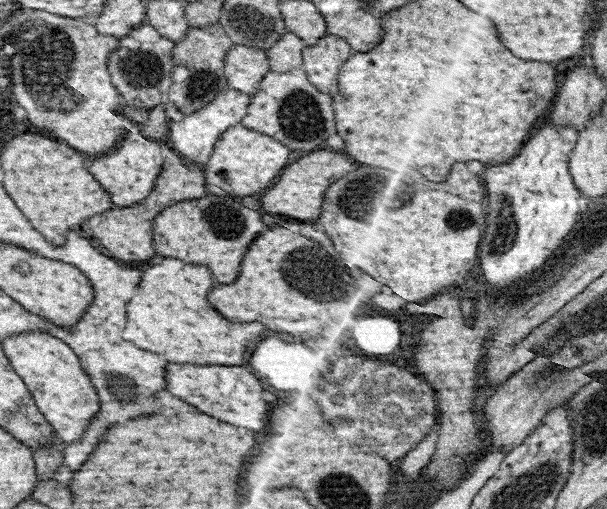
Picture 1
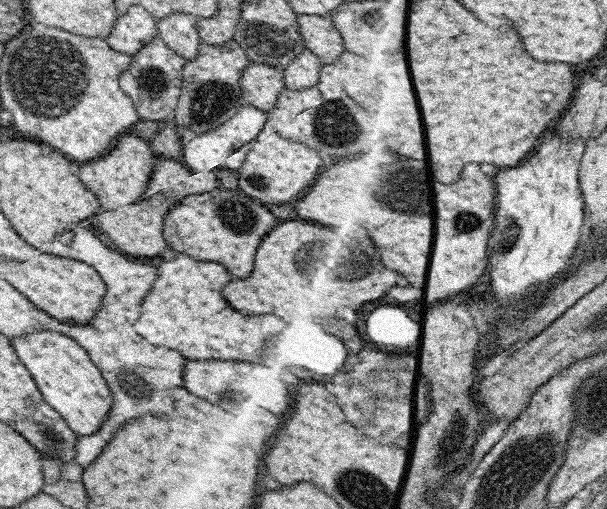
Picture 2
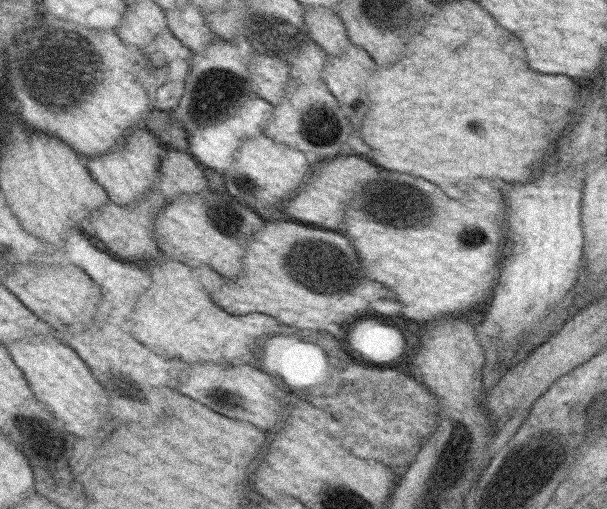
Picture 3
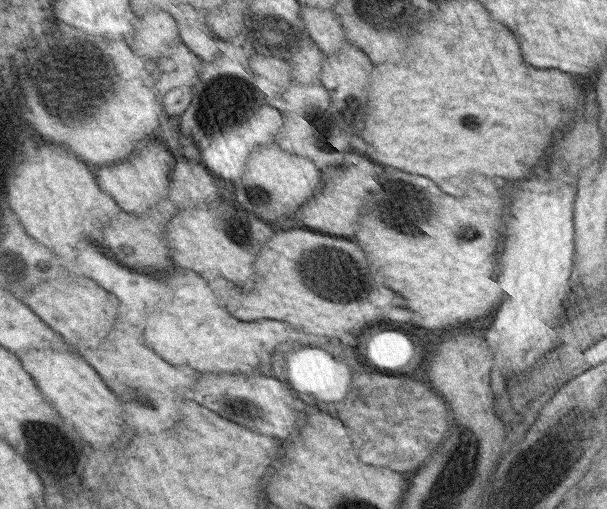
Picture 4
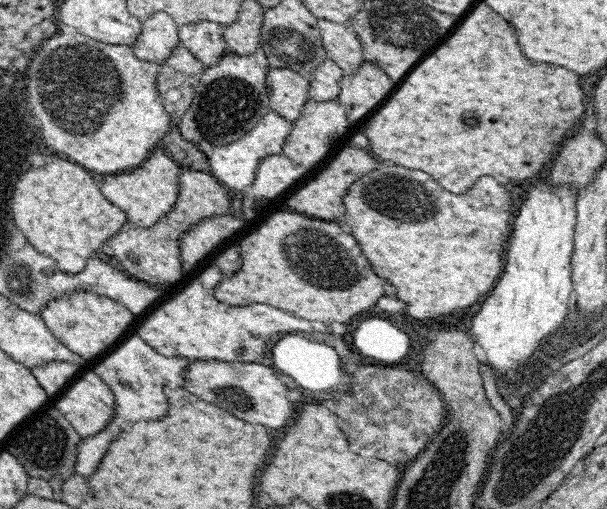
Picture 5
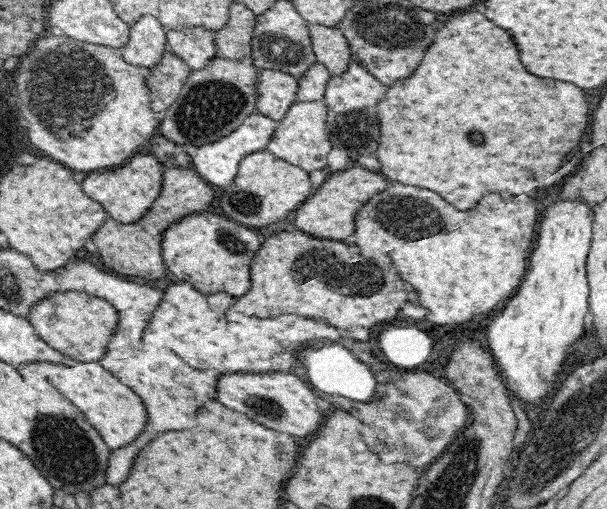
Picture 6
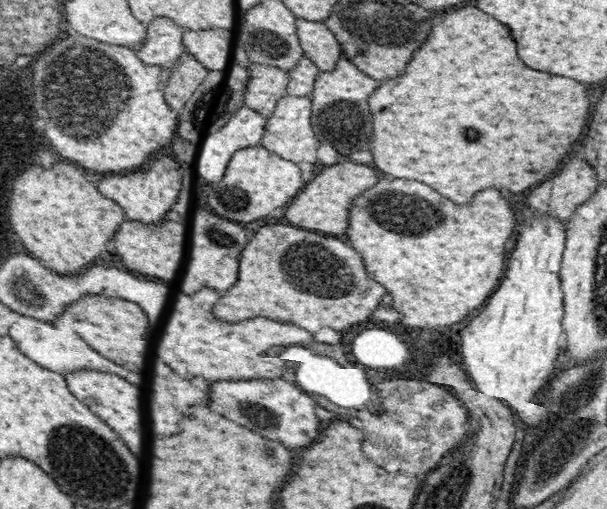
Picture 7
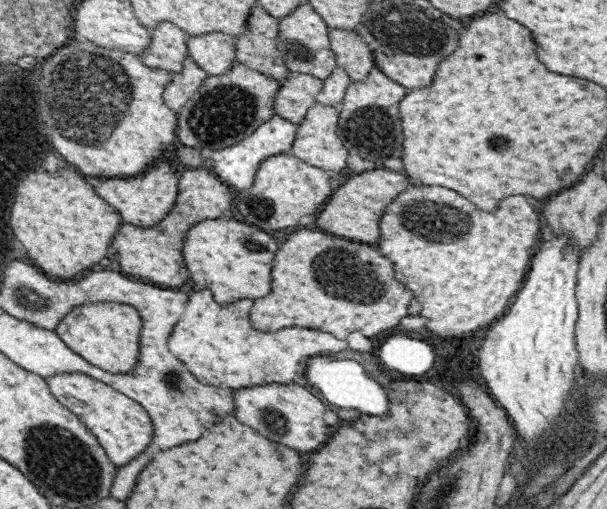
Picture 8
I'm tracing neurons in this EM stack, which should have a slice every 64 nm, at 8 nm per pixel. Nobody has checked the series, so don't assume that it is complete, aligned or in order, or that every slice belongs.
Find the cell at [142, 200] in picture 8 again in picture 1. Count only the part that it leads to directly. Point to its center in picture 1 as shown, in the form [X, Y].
[128, 173]

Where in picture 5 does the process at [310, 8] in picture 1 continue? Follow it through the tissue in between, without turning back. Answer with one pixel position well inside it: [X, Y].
[341, 46]

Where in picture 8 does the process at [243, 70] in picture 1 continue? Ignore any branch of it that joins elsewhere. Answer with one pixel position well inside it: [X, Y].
[297, 92]

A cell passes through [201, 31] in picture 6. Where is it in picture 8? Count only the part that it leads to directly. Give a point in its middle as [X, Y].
[214, 53]

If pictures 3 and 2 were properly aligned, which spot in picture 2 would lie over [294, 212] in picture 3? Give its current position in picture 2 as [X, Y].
[310, 214]

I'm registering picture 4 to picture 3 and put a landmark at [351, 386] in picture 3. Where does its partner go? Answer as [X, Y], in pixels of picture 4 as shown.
[358, 391]

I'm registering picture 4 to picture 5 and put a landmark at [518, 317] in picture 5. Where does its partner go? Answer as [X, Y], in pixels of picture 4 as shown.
[532, 329]

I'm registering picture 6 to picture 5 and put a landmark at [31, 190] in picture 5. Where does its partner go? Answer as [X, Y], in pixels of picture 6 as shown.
[11, 184]

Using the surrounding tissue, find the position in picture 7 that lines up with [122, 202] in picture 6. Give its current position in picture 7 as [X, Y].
[137, 199]

